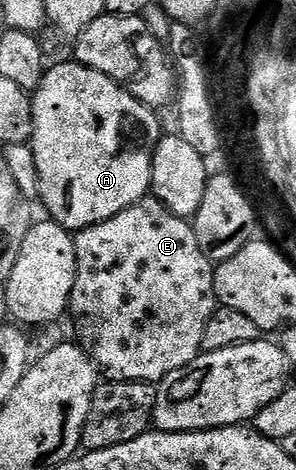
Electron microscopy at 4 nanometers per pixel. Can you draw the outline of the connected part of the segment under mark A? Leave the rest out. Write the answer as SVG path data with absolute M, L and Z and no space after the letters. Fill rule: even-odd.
M69 60L69 62L60 62L57 66L49 65L44 72L44 78L40 81L40 87L31 95L32 100L32 141L30 143L34 152L34 164L38 166L38 184L40 185L39 201L44 202L48 209L47 217L66 227L69 232L84 230L87 226L98 224L102 220L110 220L118 216L126 208L130 208L136 202L141 202L143 198L149 197L152 188L152 177L150 168L152 167L152 157L156 143L162 137L161 119L153 107L142 104L135 98L124 86L120 86L110 76L106 76L97 70L91 70L81 62Z

